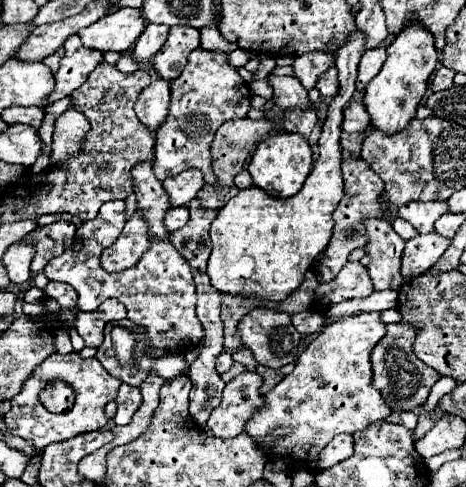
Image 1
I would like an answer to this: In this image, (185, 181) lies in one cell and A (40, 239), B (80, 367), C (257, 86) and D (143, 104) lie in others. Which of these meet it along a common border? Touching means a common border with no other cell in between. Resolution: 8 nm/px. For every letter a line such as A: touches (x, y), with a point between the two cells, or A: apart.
A: apart
B: apart
C: apart
D: apart

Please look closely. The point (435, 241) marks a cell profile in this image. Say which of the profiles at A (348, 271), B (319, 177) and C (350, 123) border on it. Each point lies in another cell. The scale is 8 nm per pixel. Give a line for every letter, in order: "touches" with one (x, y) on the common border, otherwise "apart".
A: apart
B: apart
C: apart

